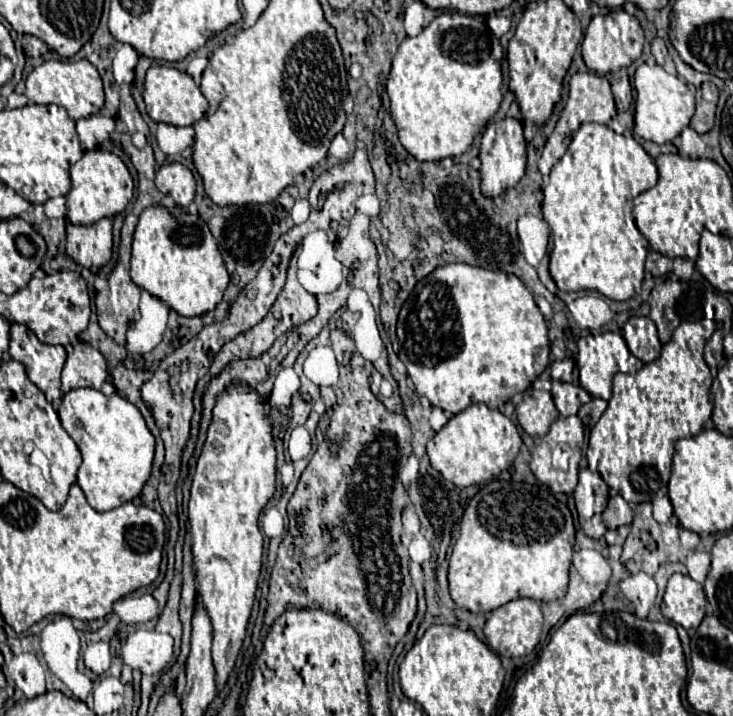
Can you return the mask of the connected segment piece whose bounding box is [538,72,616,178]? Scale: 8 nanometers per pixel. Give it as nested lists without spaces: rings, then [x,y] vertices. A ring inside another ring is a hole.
[[[578,72],[570,78],[570,92],[568,92],[568,102],[562,110],[560,120],[556,122],[556,128],[552,132],[552,136],[548,138],[542,158],[538,160],[538,168],[542,172],[542,176],[546,178],[552,170],[552,166],[562,158],[562,154],[568,149],[568,140],[572,136],[572,132],[576,132],[580,128],[580,124],[584,122],[598,122],[598,124],[606,124],[610,118],[616,116],[616,102],[612,96],[612,88],[606,76],[598,76],[594,72]]]

